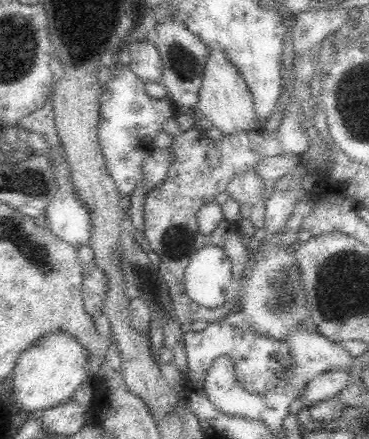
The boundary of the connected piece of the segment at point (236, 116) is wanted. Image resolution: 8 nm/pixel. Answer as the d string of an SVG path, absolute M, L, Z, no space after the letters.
M209 49L209 57L202 78L202 88L198 96L197 112L205 117L212 126L221 130L223 135L235 132L262 129L255 113L254 101L244 78L231 65L227 55L221 50Z

